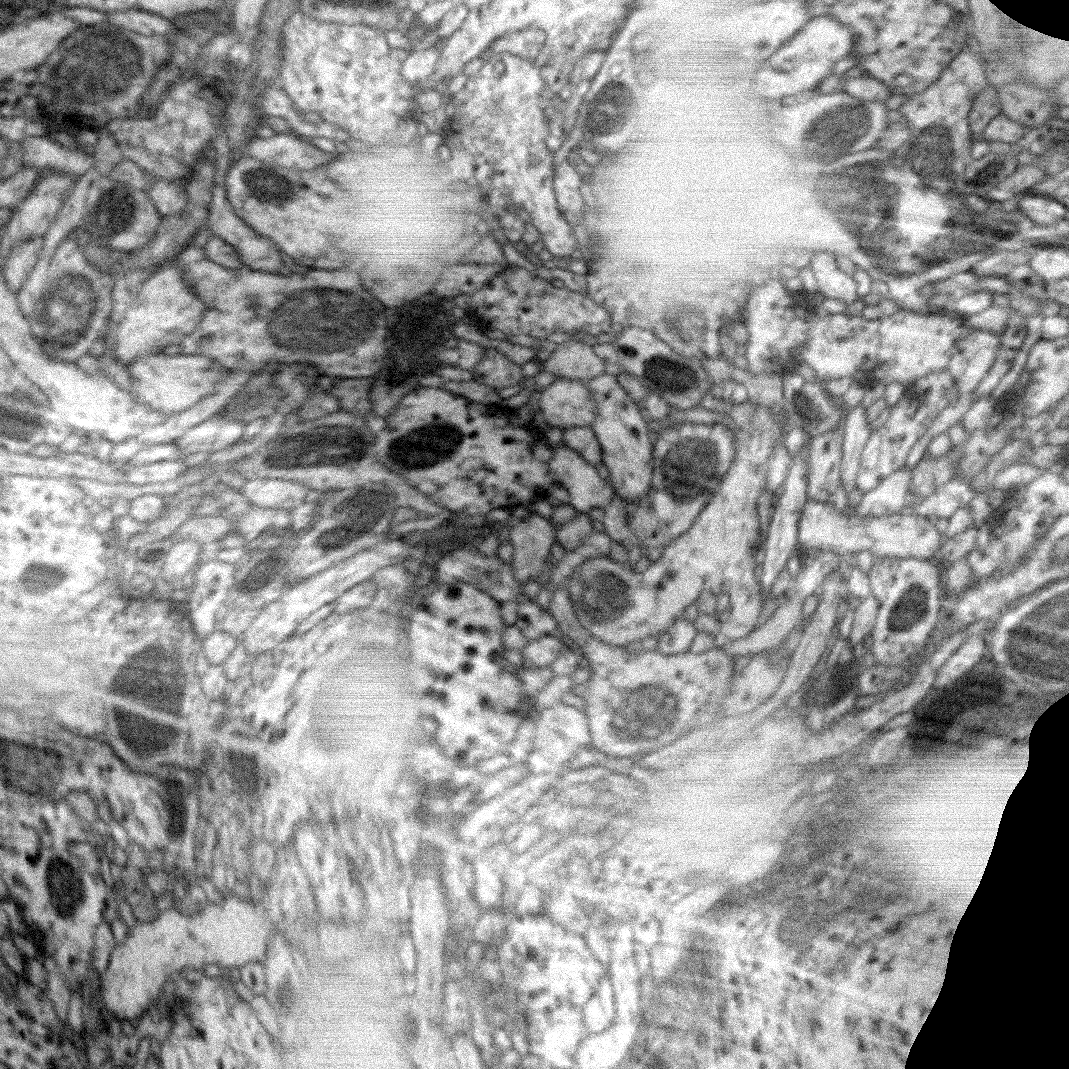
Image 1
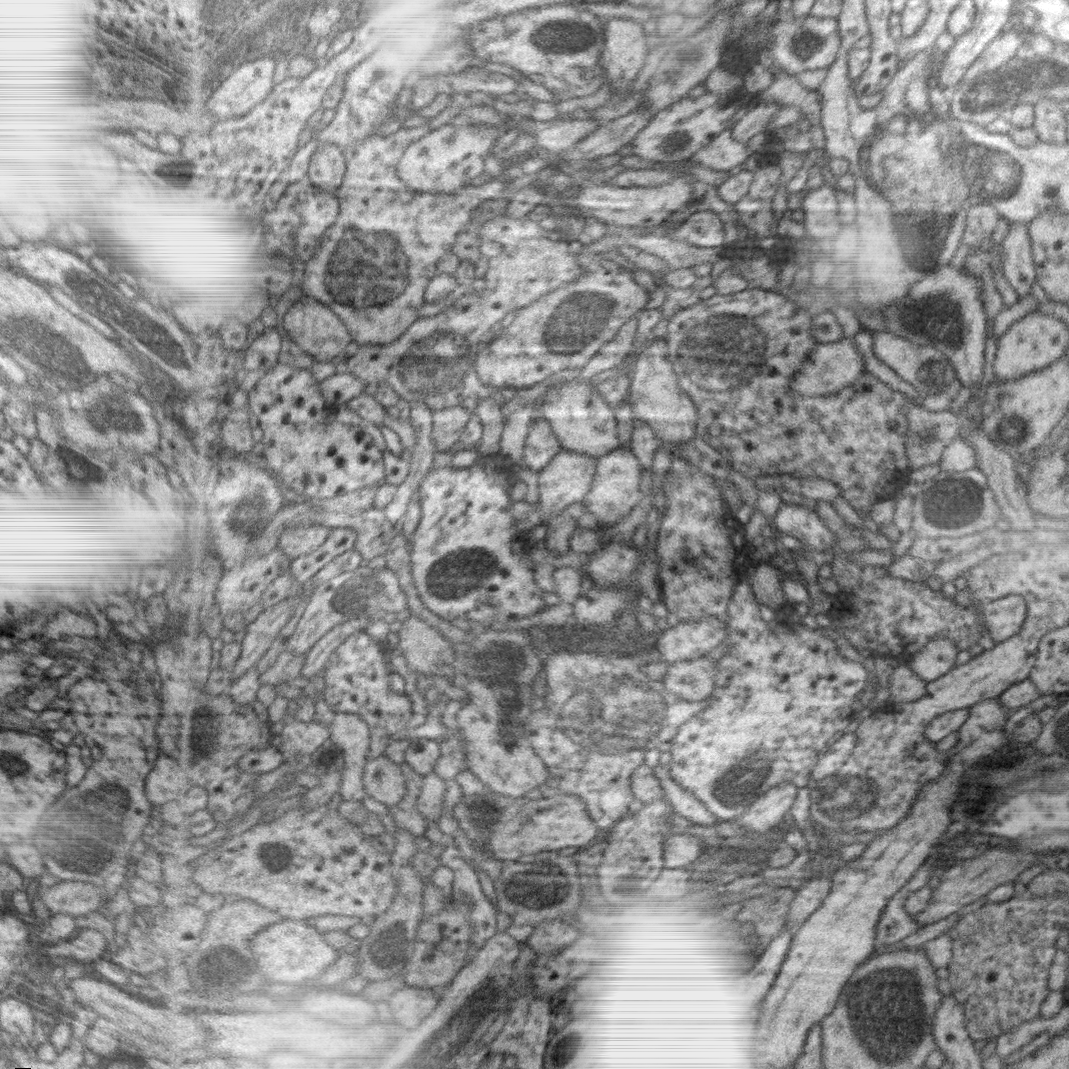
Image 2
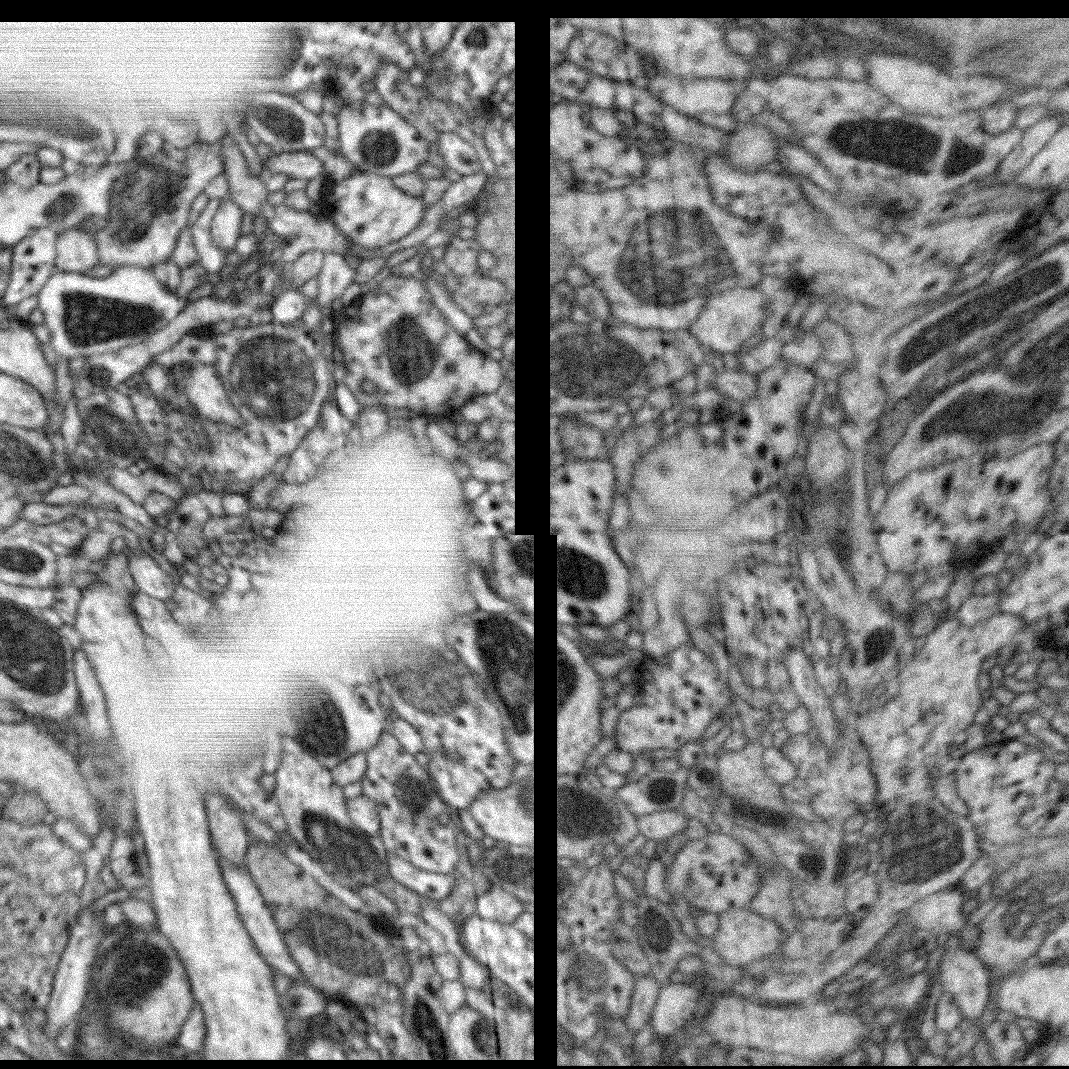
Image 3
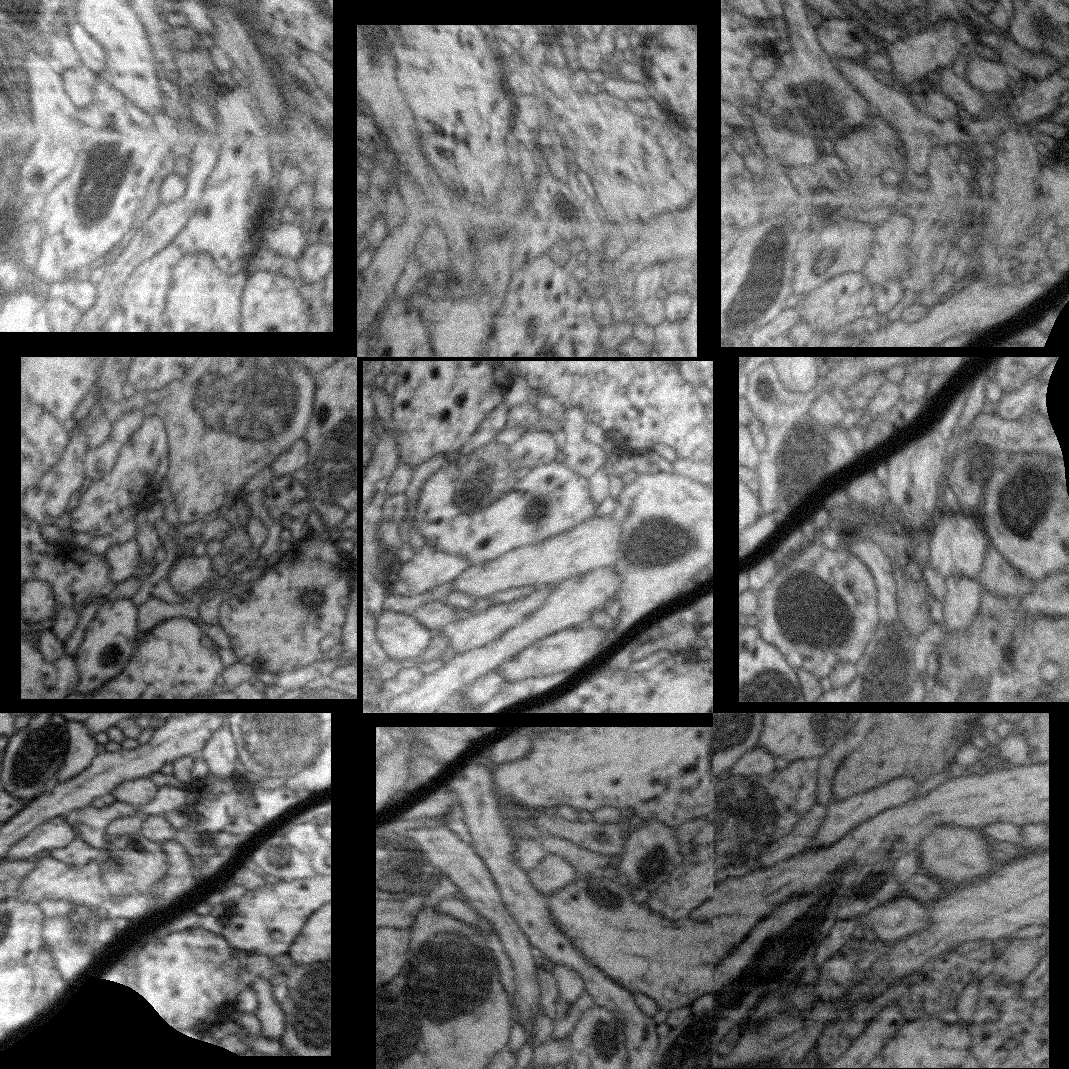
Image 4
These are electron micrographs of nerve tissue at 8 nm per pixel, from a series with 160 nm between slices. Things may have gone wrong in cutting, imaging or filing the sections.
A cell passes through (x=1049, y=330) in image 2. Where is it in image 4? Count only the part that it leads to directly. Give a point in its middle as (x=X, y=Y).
(x=260, y=925)

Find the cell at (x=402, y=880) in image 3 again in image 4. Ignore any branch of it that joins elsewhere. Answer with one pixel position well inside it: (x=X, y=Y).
(x=879, y=563)

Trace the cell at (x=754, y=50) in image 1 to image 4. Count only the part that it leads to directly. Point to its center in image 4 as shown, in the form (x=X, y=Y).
(x=380, y=956)

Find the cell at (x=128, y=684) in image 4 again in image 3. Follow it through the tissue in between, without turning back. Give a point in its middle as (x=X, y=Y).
(x=367, y=207)

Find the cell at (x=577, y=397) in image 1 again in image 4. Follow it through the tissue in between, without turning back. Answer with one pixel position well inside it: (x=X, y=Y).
(x=590, y=545)

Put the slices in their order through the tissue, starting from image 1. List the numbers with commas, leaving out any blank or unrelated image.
1, 2, 3, 4

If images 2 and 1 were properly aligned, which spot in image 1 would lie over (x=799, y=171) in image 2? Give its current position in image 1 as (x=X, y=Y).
(x=864, y=330)

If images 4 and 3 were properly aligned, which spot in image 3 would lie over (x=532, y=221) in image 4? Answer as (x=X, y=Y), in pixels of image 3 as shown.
(x=863, y=601)

